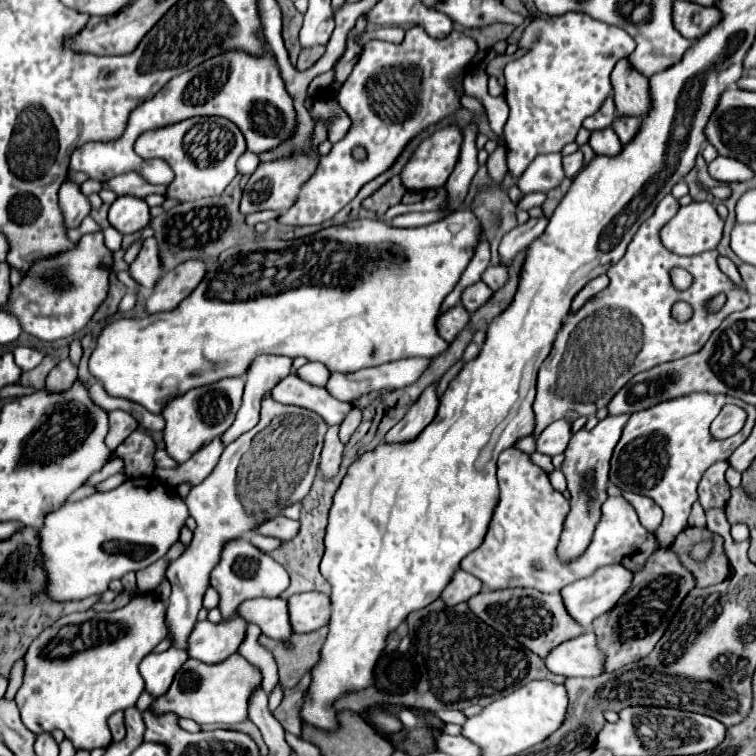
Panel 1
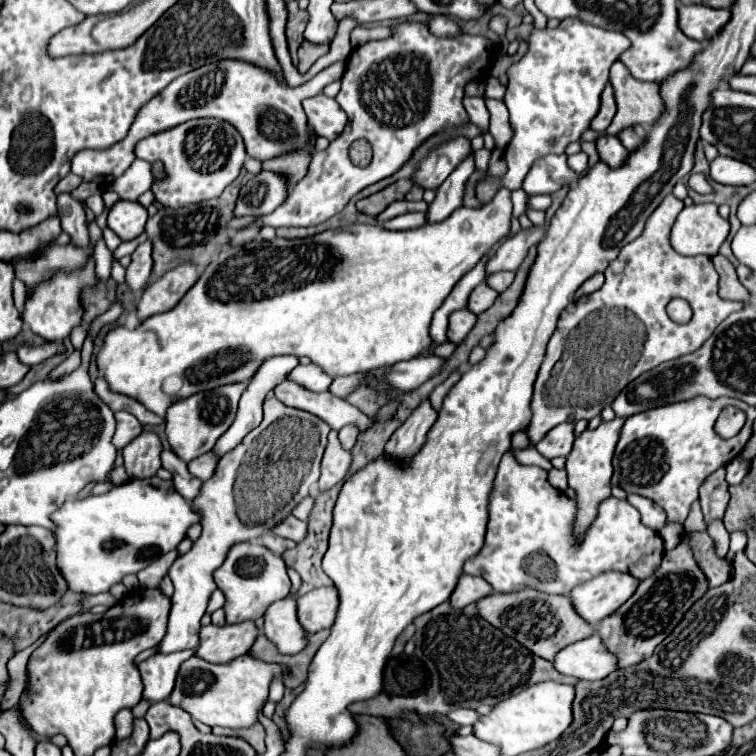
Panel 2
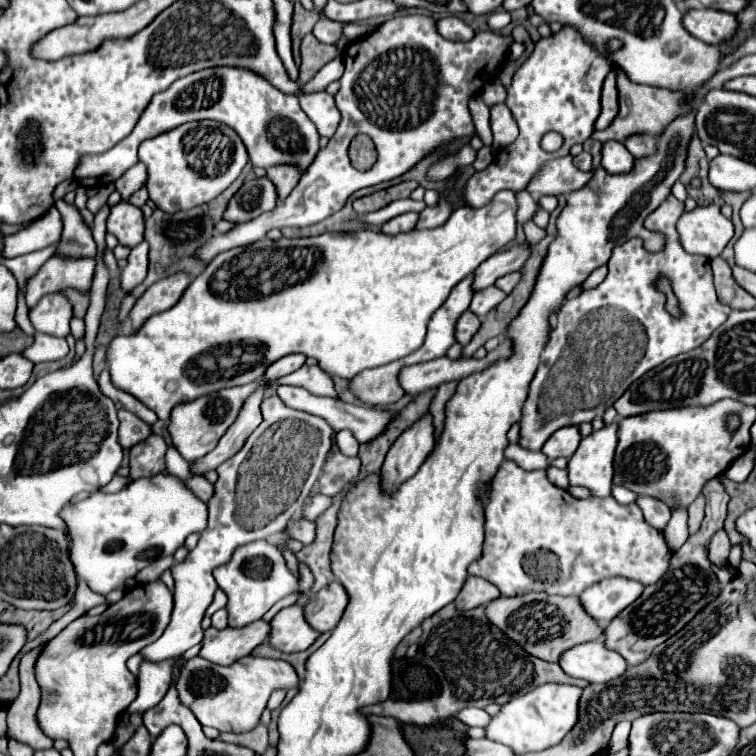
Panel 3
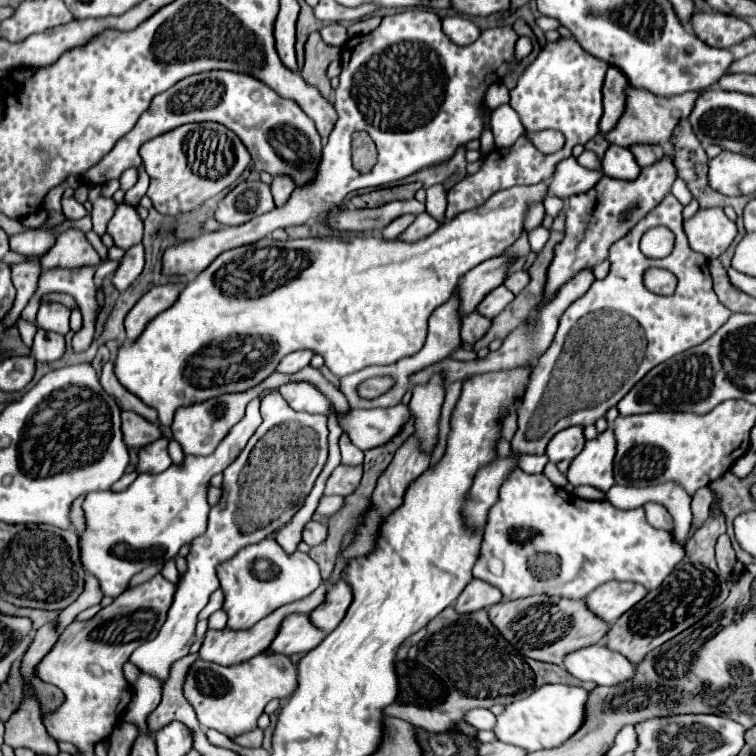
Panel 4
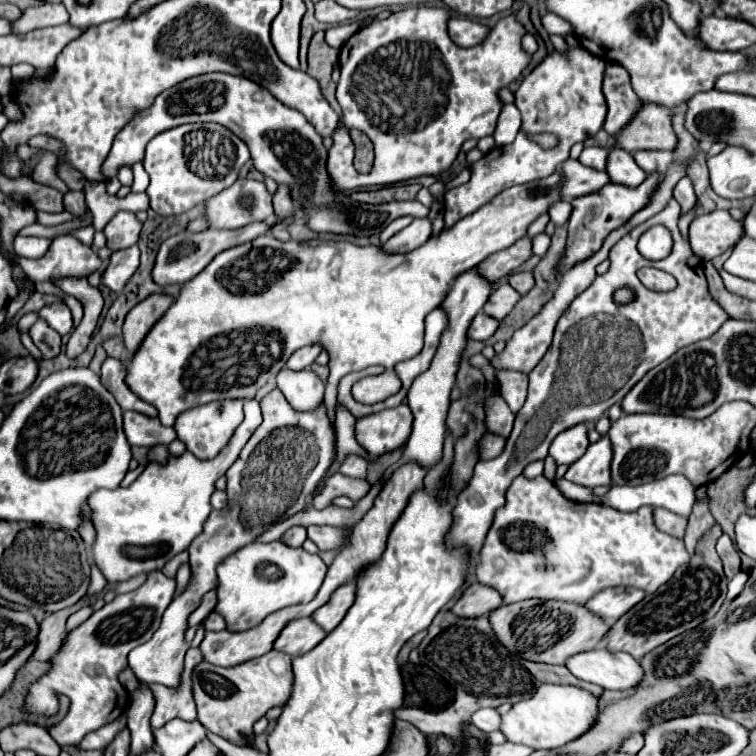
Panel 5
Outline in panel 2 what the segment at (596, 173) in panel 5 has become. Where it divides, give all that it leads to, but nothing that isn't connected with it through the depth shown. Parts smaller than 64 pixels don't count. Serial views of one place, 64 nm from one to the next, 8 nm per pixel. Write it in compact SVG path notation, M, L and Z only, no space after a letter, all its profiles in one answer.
M552 154L552 156L540 158L532 166L532 170L528 172L528 176L522 184L526 194L528 196L554 194L562 186L574 186L582 174L572 172L572 168L568 168L566 160L568 160L566 154L560 154L560 156Z

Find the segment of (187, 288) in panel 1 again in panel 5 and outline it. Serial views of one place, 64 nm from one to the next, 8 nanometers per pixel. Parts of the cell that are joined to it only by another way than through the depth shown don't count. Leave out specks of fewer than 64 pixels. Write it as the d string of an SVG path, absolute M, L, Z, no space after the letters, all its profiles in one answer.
M152 294L128 312L124 320L124 346L130 356L136 354L136 350L148 336L146 332L152 330L152 326L164 316L164 312L170 308L172 302L174 302L172 296Z

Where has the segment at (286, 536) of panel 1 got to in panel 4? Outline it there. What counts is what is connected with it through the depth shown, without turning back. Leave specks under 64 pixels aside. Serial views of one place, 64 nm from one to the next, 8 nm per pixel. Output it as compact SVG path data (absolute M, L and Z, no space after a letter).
M310 520L306 526L304 526L304 532L302 532L302 540L310 546L316 546L316 544L322 544L324 542L324 536L328 536L328 528L326 524L318 524L314 520Z

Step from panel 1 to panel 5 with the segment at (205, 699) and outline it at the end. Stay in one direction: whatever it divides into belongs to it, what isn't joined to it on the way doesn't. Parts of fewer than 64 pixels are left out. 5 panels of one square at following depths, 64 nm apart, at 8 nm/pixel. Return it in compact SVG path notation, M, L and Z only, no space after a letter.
M276 650L230 668L202 662L194 668L194 700L198 706L198 720L206 726L206 730L218 734L220 738L236 746L248 746L252 724L270 708L284 706L288 702L292 682L292 658Z

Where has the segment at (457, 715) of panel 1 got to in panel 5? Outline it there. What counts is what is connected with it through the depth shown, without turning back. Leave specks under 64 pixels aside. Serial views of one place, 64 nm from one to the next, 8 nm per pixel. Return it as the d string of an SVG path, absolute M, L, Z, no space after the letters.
M482 708L482 710L472 714L472 724L476 728L480 728L482 732L498 730L500 728L500 720L502 720L502 716L498 714L496 708Z

